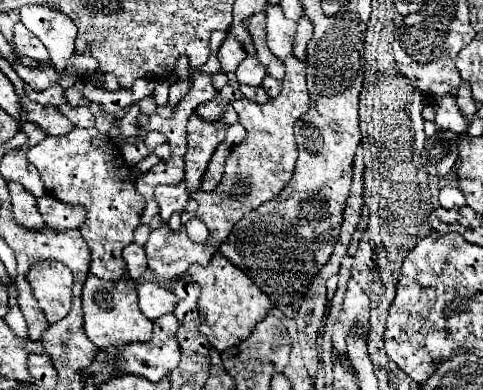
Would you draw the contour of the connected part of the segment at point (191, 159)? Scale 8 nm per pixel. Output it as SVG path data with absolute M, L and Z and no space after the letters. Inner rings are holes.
M225 107L221 123L205 123L199 115L189 115L187 119L187 155L185 155L185 183L191 191L201 189L201 179L209 165L209 159L217 145L225 139L229 125L237 123L237 113Z

